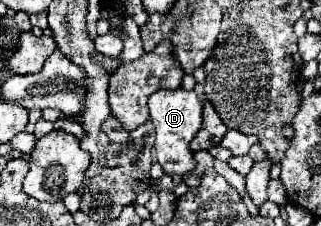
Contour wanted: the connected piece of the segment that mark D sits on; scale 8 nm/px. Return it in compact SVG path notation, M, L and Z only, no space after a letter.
M156 90L148 98L150 108L150 120L156 130L156 142L154 142L154 154L158 164L166 174L188 174L194 170L194 156L190 152L190 142L196 136L196 132L202 126L202 106L204 98L198 96L194 90Z

